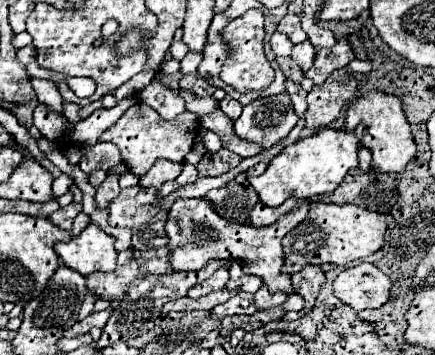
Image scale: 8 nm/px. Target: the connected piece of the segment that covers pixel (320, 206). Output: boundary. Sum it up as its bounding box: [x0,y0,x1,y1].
[284,202,388,274]

